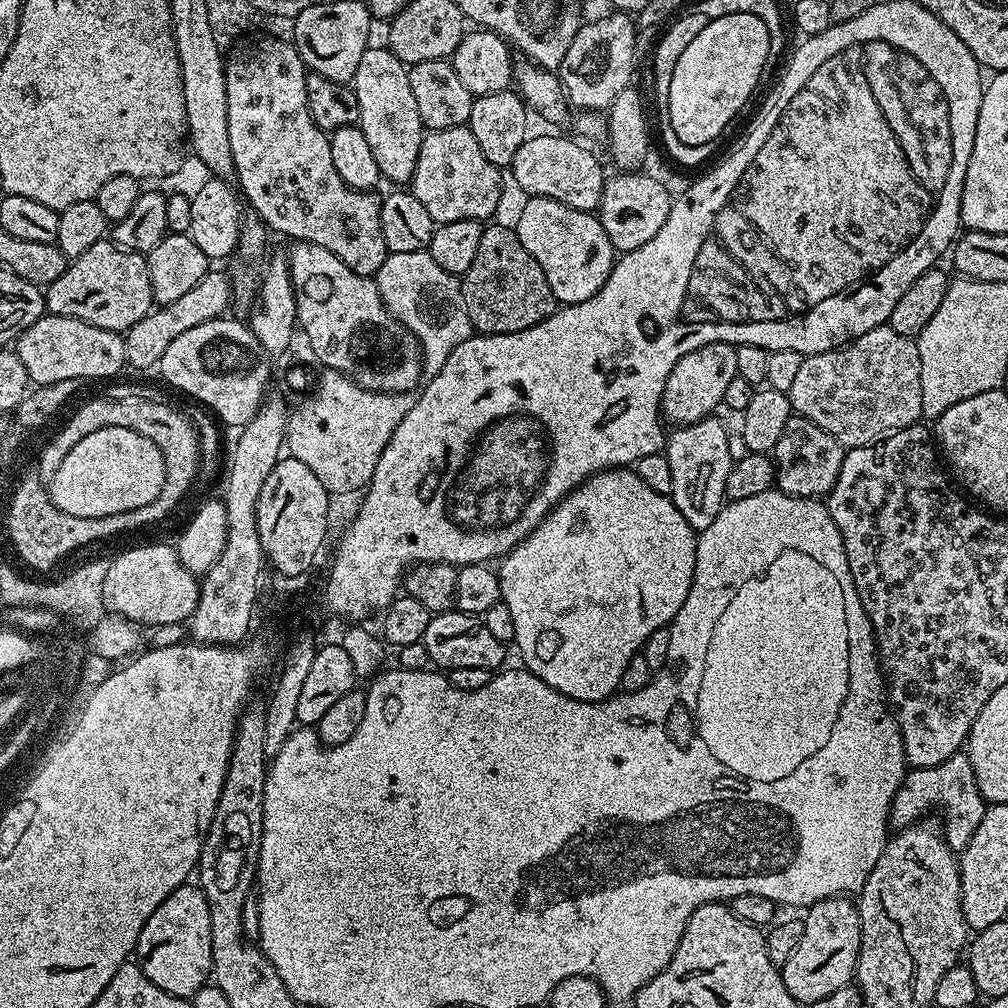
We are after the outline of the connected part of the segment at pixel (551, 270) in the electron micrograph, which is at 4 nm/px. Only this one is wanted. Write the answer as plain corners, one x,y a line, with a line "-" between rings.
530,196
523,201
525,204
520,208
520,217
514,221
514,227
518,234
518,242
530,250
534,262
542,266
546,274
546,282
550,282
550,290
554,298
561,305
577,304
586,302
602,290
606,278
610,274
614,263
614,249
606,230
602,230
599,215
582,210
574,210
562,202
554,202
550,198
541,196

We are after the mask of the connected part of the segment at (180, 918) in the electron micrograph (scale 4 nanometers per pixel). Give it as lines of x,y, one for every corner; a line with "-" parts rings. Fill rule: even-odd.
192,882
183,884
146,918
146,926
142,926
142,934
138,934
134,960
142,974
146,974
154,986
166,990
166,994
190,998
203,984
209,983
212,974
210,906
200,887

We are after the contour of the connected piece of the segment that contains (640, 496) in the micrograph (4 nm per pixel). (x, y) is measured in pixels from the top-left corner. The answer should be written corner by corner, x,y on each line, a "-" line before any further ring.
631,467
608,468
605,472
597,472
590,479
583,480
518,547
511,548
498,564
500,598
506,610
510,610
510,618
514,621
514,647
524,659
521,660
523,667
542,678
546,686
575,700
598,702
617,695
622,674
626,674
626,666
630,666
630,658
638,655
650,634
659,628
667,628
678,610
682,610
682,602
686,602
686,594
690,594
694,578
697,535
697,529
692,528
690,522
682,518
682,514
678,514
678,506
674,506
672,497
658,494
658,490
650,490
650,486
646,486
646,482
642,482
642,478
638,478
638,474

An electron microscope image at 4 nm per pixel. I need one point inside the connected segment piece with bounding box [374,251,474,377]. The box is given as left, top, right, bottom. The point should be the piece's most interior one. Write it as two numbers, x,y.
428,301

